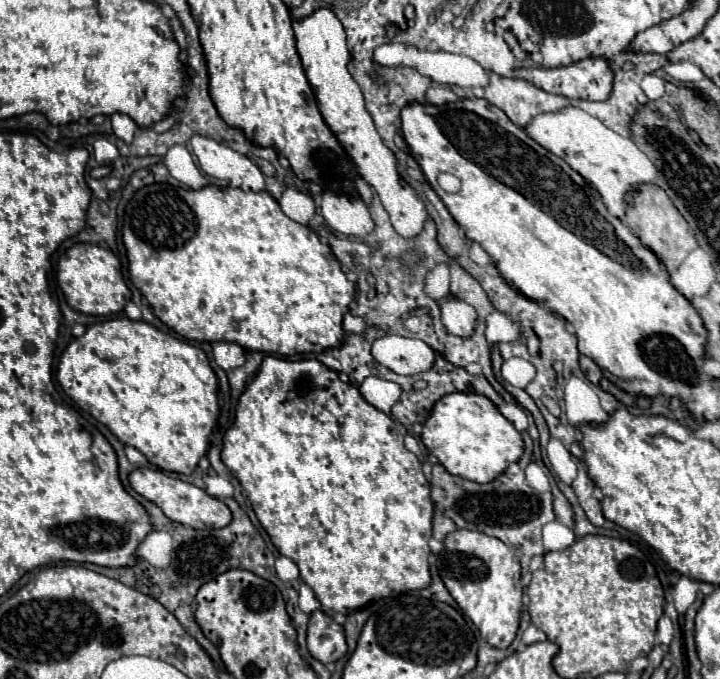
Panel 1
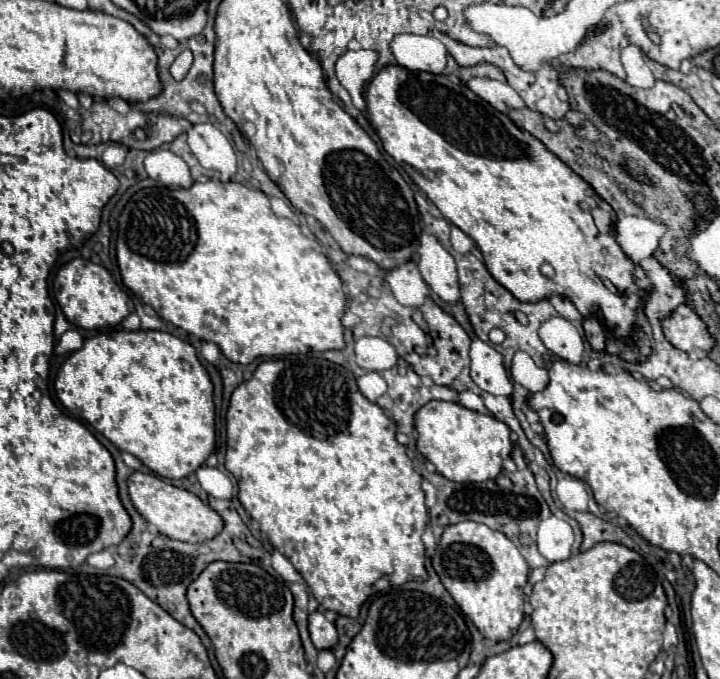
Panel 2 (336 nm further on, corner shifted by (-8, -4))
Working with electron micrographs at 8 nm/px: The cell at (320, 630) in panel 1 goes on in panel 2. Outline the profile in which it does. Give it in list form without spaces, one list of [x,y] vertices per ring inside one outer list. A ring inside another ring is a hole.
[[[316,610],[308,616],[308,630],[310,630],[312,644],[318,650],[330,650],[338,644],[338,634],[336,634],[334,622],[326,620],[326,616],[320,610]]]

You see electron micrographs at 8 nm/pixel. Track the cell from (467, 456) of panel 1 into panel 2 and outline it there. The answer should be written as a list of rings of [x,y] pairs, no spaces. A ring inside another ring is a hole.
[[[428,402],[414,414],[414,428],[418,432],[416,450],[436,466],[436,472],[452,482],[484,482],[496,478],[502,472],[502,460],[512,452],[510,428],[490,414],[478,414],[456,402]]]

